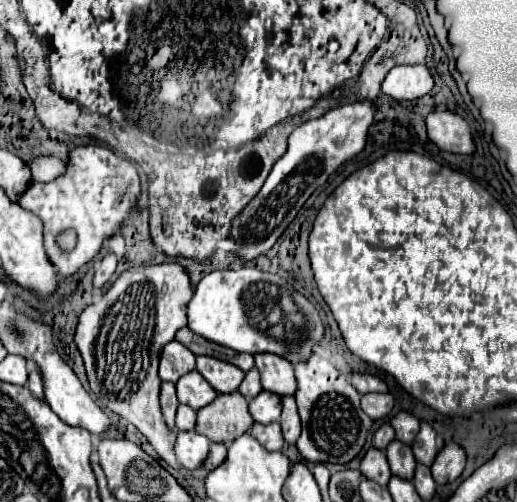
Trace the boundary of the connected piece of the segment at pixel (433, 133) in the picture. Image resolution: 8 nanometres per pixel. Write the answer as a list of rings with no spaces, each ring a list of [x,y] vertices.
[[[433,110],[425,116],[429,138],[447,152],[471,154],[475,150],[469,124],[449,110]]]

